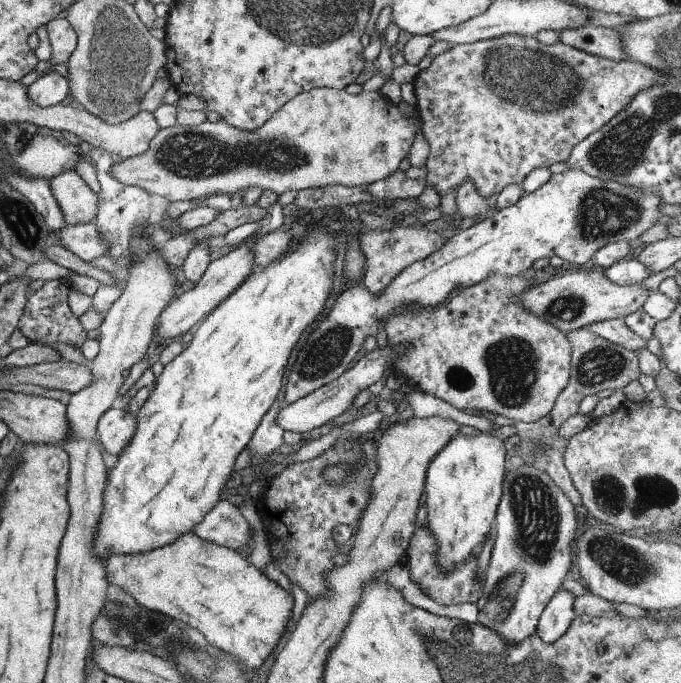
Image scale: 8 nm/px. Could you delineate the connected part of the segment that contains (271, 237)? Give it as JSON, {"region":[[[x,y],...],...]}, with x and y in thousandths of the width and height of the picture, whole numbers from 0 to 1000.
{"region":[[[413,331],[398,341],[389,341],[389,346],[383,346],[380,351],[374,351],[372,360],[369,360],[369,369],[372,369],[369,397],[377,398],[389,392],[395,384],[407,381],[416,369],[421,369],[421,363],[430,354],[430,347]]]}

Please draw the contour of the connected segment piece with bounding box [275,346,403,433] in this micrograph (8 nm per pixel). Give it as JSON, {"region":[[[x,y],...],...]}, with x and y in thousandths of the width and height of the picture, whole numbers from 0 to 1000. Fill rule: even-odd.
{"region":[[[552,510],[539,515],[532,524],[524,527],[518,536],[510,539],[504,548],[498,548],[492,556],[480,559],[480,562],[455,574],[451,580],[442,581],[436,589],[424,592],[424,594],[413,594],[410,606],[404,609],[404,621],[413,630],[427,630],[427,633],[451,633],[457,627],[465,627],[477,621],[480,615],[492,612],[502,606],[510,597],[514,597],[518,583],[536,568],[540,568],[548,559],[554,559],[559,553],[565,537],[574,539],[574,530],[580,527],[580,521],[589,518],[592,510]],[[583,515],[583,518],[580,518]]]}

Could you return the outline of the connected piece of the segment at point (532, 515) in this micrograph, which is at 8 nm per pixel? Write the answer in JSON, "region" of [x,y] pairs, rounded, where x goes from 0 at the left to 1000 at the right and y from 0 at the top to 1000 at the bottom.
{"region":[[[767,679],[743,694],[736,706],[736,729],[725,758],[727,789],[711,839],[706,873],[698,883],[702,889],[699,911],[724,922],[742,943],[756,946],[783,928],[791,900],[809,874],[831,849],[838,829],[838,802],[844,791],[847,761],[836,731],[812,707],[803,693],[780,679]]]}

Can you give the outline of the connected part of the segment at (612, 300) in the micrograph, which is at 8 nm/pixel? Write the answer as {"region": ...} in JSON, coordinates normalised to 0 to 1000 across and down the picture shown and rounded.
{"region":[[[858,395],[777,419],[771,428],[762,430],[762,442],[774,457],[780,457],[780,463],[800,469],[803,474],[831,489],[841,482],[853,482],[890,467],[916,469],[944,449],[954,428],[938,416],[902,416],[883,395]]]}

